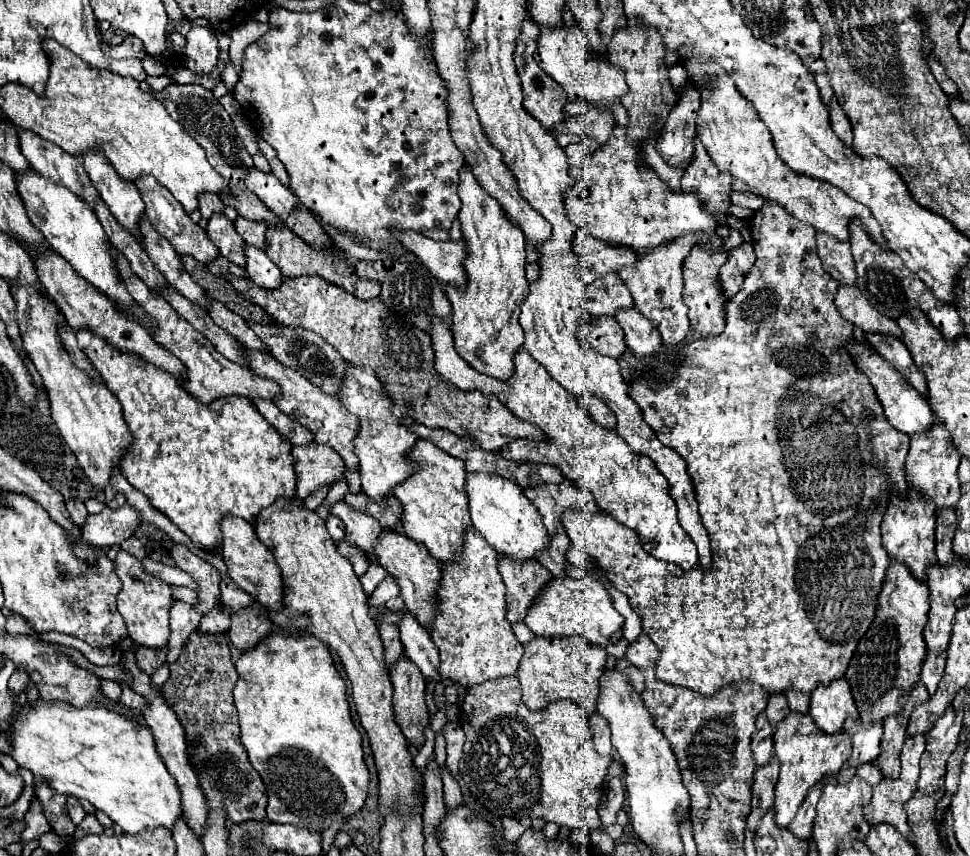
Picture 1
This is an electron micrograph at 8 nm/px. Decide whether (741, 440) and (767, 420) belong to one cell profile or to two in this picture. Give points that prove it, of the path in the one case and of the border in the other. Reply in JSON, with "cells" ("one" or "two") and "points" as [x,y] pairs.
{"cells":"one","points":[[757,429]]}

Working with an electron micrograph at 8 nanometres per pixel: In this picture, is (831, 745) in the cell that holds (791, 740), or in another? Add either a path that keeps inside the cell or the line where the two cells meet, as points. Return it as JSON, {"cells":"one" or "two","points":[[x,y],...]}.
{"cells":"one","points":[[810,740]]}

